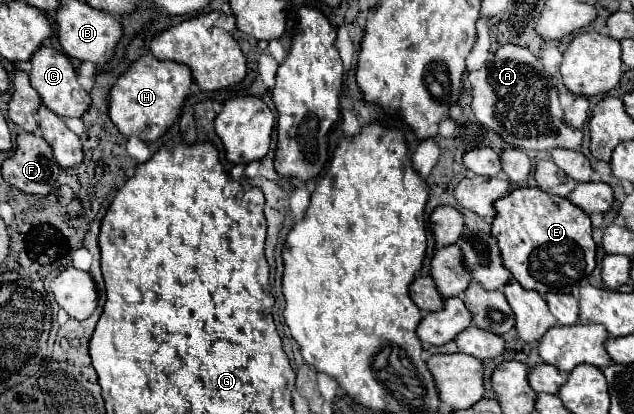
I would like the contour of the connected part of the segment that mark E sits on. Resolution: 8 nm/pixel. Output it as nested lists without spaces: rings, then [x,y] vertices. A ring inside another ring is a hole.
[[[518,187],[508,197],[496,201],[496,217],[492,223],[492,237],[496,237],[502,263],[514,279],[530,291],[538,293],[572,293],[574,285],[590,277],[596,267],[596,243],[592,241],[592,225],[588,213],[564,197],[548,195],[540,187]]]

